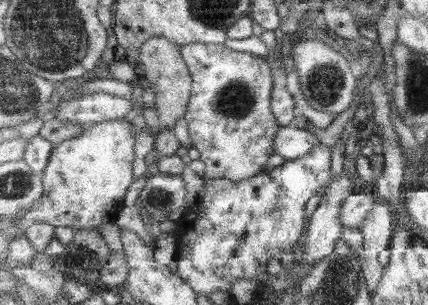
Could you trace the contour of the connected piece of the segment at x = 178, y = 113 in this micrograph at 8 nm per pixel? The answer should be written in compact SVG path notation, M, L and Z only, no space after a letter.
M164 36L151 37L138 49L138 56L140 57L139 69L144 69L142 81L155 93L159 129L160 131L174 130L176 123L186 117L193 88L193 77L183 56L183 46Z

